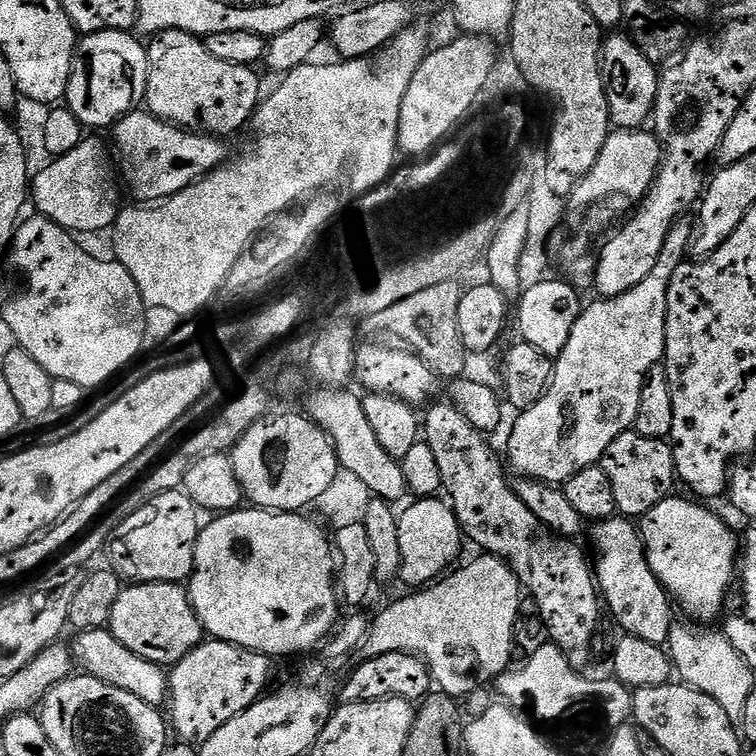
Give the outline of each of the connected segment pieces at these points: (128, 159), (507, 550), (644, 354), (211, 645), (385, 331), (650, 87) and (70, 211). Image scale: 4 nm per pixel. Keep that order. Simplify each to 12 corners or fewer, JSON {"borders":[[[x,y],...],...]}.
{"borders":[[[147,110],[110,135],[140,202],[189,188],[230,156],[223,139]],[[427,405],[461,533],[536,599],[547,639],[580,670],[602,600],[575,543],[536,536],[485,433]],[[681,218],[654,270],[593,299],[508,436],[521,477],[563,486],[632,428],[664,359]],[[205,639],[168,672],[166,716],[199,746],[269,691],[273,661]],[[455,280],[363,321],[437,377],[465,375]],[[627,34],[600,49],[602,86],[617,129],[649,123],[657,65]],[[85,138],[30,180],[35,211],[73,234],[111,229],[110,152]]]}

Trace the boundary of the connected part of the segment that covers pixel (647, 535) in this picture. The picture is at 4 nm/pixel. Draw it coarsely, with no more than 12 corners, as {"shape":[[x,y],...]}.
{"shape":[[690,498],[639,517],[644,553],[691,621],[723,610],[738,536]]}

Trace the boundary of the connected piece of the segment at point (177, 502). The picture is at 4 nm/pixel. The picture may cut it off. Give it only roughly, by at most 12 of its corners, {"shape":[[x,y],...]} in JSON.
{"shape":[[158,494],[112,531],[111,571],[132,584],[192,574],[201,513]]}

